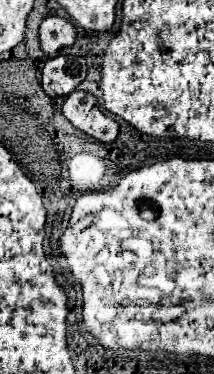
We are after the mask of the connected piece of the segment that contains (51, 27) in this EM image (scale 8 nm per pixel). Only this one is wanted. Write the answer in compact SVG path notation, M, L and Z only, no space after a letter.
M48 16L40 24L40 46L46 54L56 54L60 48L72 46L76 40L76 28L70 20L60 16Z

